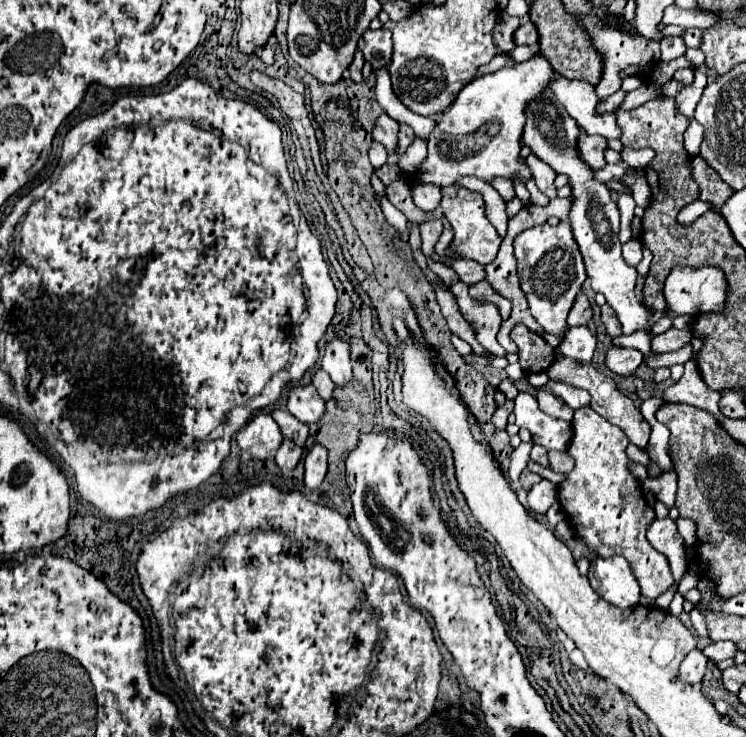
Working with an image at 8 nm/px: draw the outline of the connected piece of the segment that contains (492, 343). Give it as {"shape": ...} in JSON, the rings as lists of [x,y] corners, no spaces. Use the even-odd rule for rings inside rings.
{"shape":[[[461,280],[451,286],[451,292],[457,296],[457,302],[459,302],[459,308],[465,316],[465,320],[469,324],[477,326],[477,340],[481,342],[481,346],[495,356],[507,356],[505,348],[499,346],[499,342],[495,340],[497,330],[499,330],[501,320],[503,320],[499,314],[499,308],[495,304],[477,306],[467,292],[467,284]]]}

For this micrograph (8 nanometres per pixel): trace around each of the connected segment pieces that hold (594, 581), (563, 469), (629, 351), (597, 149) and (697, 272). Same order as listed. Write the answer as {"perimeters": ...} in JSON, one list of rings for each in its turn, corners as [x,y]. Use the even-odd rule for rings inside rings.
{"perimeters":[[[[619,556],[595,558],[591,562],[589,582],[593,590],[613,606],[633,608],[639,604],[639,582],[631,574],[629,562]]],[[[551,450],[549,452],[549,464],[553,472],[561,472],[561,474],[569,474],[573,470],[573,458],[567,452],[557,452]]],[[[613,347],[607,351],[605,364],[609,370],[621,374],[621,376],[629,376],[637,370],[637,366],[643,362],[643,354],[635,348],[619,348]]],[[[583,128],[577,138],[577,154],[591,166],[591,170],[601,170],[605,168],[605,150],[607,150],[607,138],[603,136],[589,136]]],[[[675,266],[665,282],[665,300],[669,312],[673,314],[703,314],[703,312],[723,312],[723,304],[727,302],[727,280],[719,266],[705,268],[679,268]]]]}

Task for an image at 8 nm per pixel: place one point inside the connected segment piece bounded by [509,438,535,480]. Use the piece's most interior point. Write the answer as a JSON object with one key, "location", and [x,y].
{"location":[520,457]}

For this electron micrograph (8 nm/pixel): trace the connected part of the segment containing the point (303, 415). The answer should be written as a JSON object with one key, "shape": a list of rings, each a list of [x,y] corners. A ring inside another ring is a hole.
{"shape":[[[297,386],[289,394],[289,412],[303,424],[317,424],[325,414],[325,400],[319,398],[315,386]]]}

